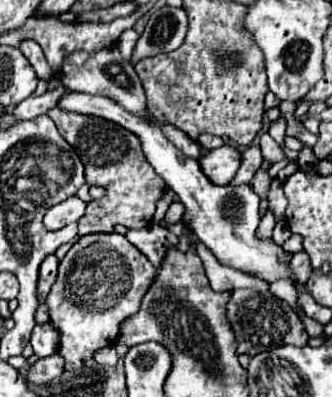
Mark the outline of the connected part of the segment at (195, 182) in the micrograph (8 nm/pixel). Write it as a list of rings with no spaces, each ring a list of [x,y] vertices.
[[[69,92],[65,98],[61,98],[59,108],[63,110],[75,110],[77,114],[89,114],[89,116],[99,116],[105,120],[111,120],[125,130],[133,132],[143,146],[145,158],[153,166],[153,170],[163,178],[169,190],[173,190],[179,200],[185,206],[183,222],[189,222],[195,236],[227,266],[241,270],[245,274],[257,276],[261,280],[267,280],[273,284],[279,278],[293,280],[289,274],[287,264],[281,262],[281,256],[285,250],[273,240],[259,240],[255,236],[255,230],[259,226],[259,196],[245,184],[245,186],[217,186],[205,178],[205,174],[199,168],[199,162],[193,158],[187,158],[181,154],[181,150],[175,148],[173,142],[167,140],[161,128],[149,124],[145,118],[137,114],[129,114],[123,110],[117,102],[105,98],[105,96],[95,96],[95,94],[81,94],[81,92]]]

